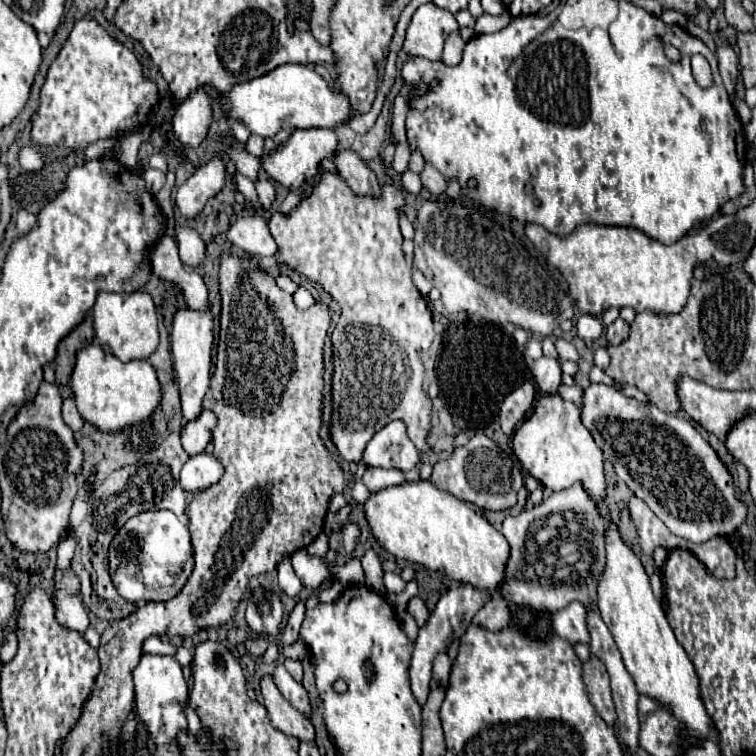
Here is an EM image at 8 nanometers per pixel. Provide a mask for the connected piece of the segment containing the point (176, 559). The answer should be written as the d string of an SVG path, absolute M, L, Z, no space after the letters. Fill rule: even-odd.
M145 511L131 517L111 541L109 571L119 595L131 603L173 599L193 571L193 547L187 527L171 511Z

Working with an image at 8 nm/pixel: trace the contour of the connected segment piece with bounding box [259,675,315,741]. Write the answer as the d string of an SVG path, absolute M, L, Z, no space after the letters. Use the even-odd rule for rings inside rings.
M265 675L259 683L261 687L261 697L263 697L263 705L269 713L271 725L279 731L283 731L285 735L293 735L299 741L313 741L315 731L311 721L301 715L297 709L293 709L289 705L289 701L279 693L275 681L271 675Z

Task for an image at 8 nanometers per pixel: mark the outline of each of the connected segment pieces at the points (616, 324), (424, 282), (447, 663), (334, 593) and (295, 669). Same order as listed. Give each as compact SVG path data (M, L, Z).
M617 317L609 327L607 327L607 339L611 345L619 345L629 337L629 323L621 317Z
M415 269L415 271L413 271L413 283L417 285L417 289L421 291L421 295L423 295L423 297L427 297L427 293L429 293L429 291L431 291L431 287L433 287L433 283L431 283L431 281L429 281L429 279L419 271L419 269Z
M439 653L433 661L433 677L443 685L447 687L447 681L449 681L449 673L451 673L451 659L447 653Z
M335 583L335 585L331 585L329 589L319 591L319 601L321 601L321 603L333 603L333 601L341 595L341 591L343 591L343 587L341 587L339 583Z
M285 659L283 667L291 673L291 677L293 677L297 683L301 683L301 681L303 681L303 665L301 665L301 661L295 661L295 659Z

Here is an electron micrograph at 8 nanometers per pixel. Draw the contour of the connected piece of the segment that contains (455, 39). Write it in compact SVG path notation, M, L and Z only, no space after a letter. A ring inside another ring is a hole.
M453 31L447 37L447 41L445 41L445 49L443 49L441 61L445 65L459 65L461 63L461 57L463 57L463 47L465 47L465 41L461 41L459 31Z

